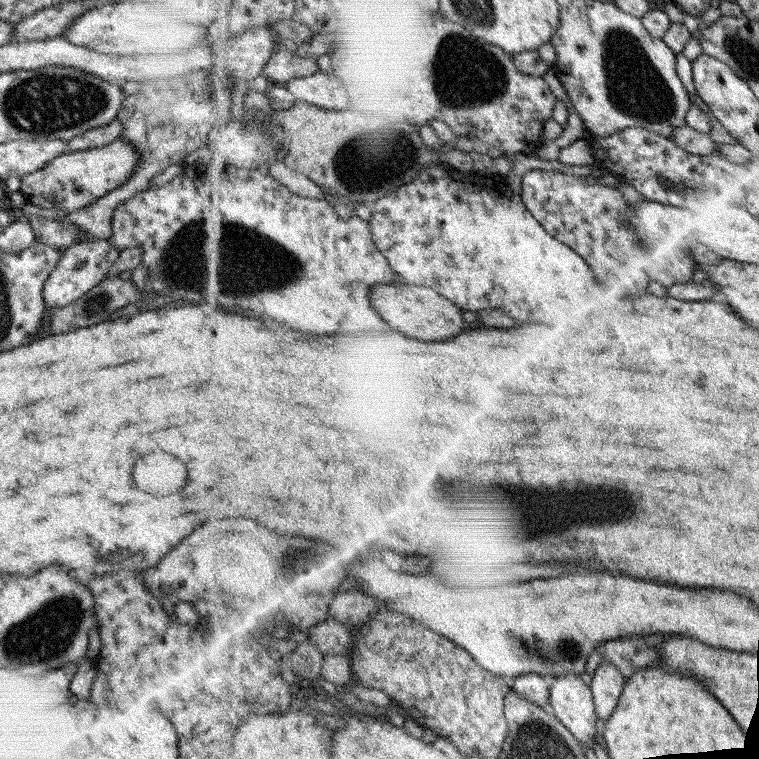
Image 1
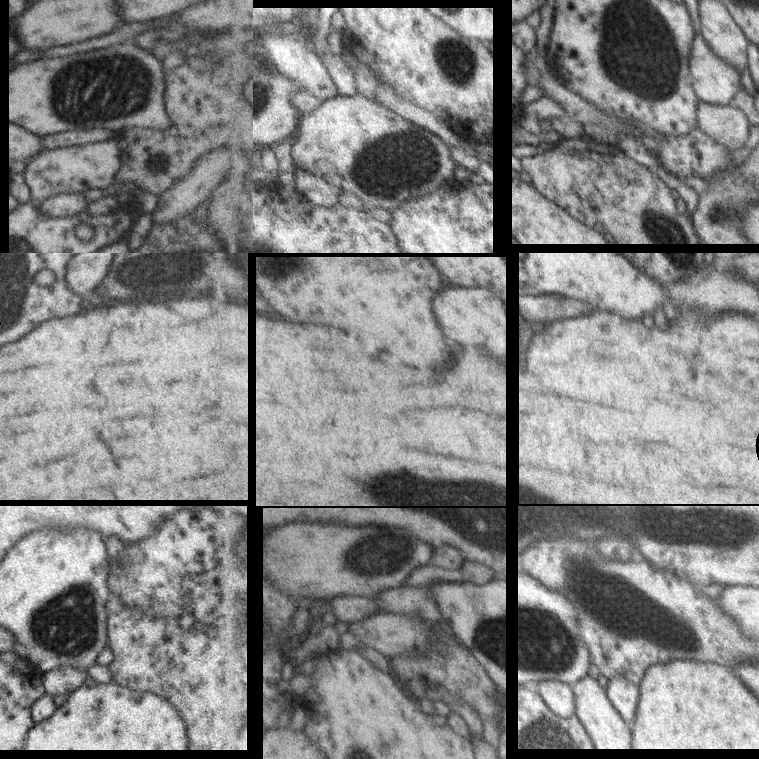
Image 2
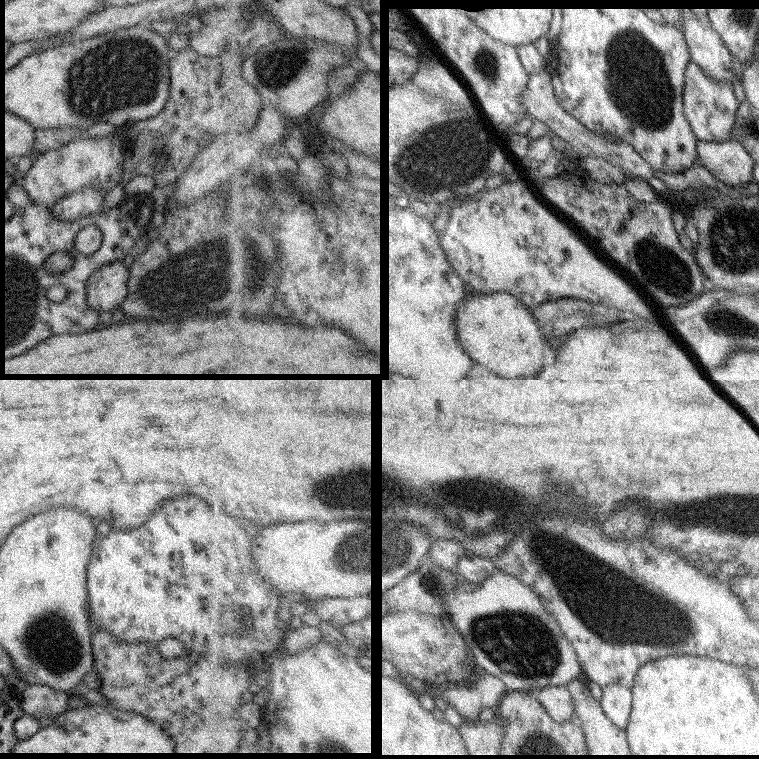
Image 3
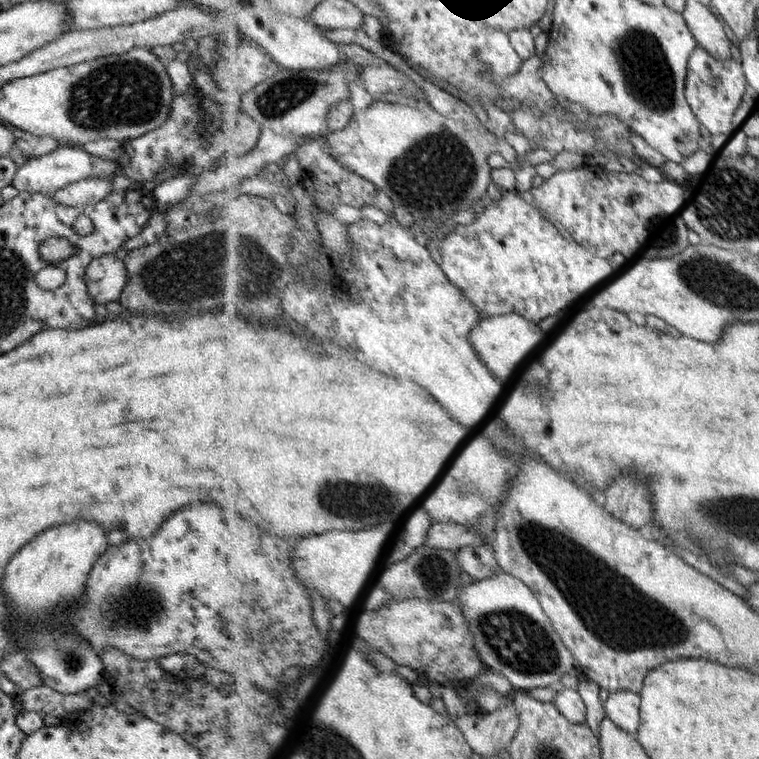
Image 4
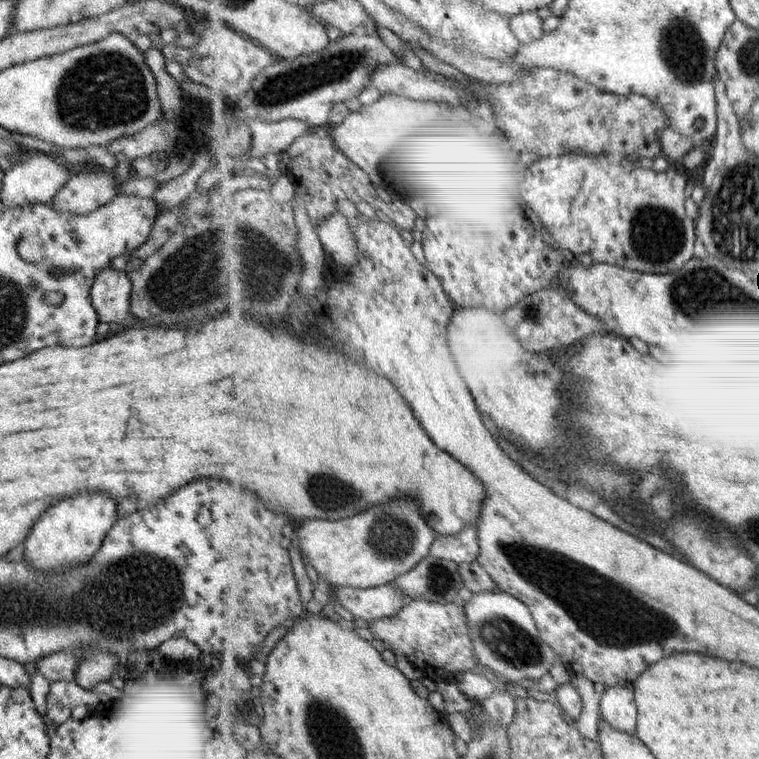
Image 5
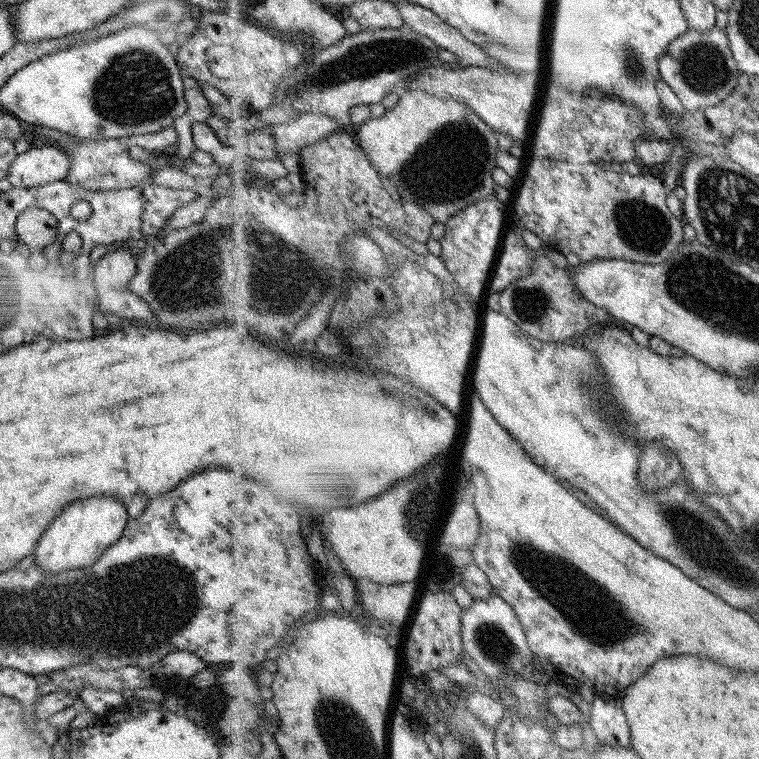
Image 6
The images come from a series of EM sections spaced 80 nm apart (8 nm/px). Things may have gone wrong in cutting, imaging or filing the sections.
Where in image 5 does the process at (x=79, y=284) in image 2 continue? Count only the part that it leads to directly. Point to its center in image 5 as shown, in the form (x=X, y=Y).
(x=110, y=292)

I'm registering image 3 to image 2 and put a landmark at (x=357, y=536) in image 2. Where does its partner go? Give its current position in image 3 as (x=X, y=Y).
(x=331, y=540)

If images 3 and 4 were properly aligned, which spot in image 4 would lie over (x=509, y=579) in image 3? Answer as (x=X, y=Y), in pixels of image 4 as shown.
(x=508, y=573)

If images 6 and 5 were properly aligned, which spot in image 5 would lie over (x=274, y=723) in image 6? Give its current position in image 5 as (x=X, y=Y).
(x=257, y=713)

